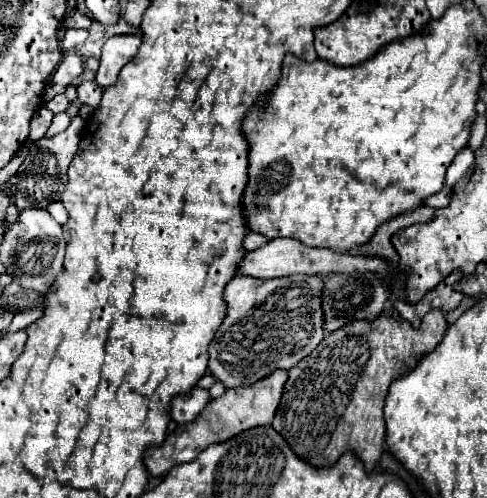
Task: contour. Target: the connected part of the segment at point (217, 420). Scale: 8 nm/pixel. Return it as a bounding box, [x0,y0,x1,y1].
[145,369,289,475]

